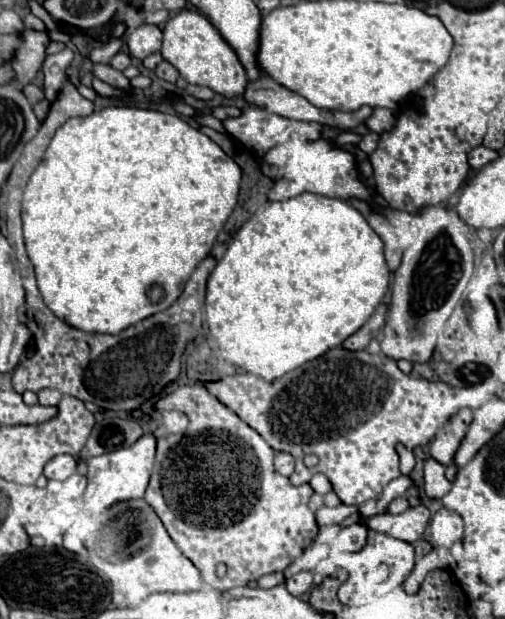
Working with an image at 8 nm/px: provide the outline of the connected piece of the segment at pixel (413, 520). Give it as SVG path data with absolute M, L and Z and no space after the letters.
M419 504L419 506L407 508L401 514L387 514L387 512L377 514L367 520L367 526L371 530L377 530L387 536L413 544L423 536L429 518L431 518L431 512L423 504Z

